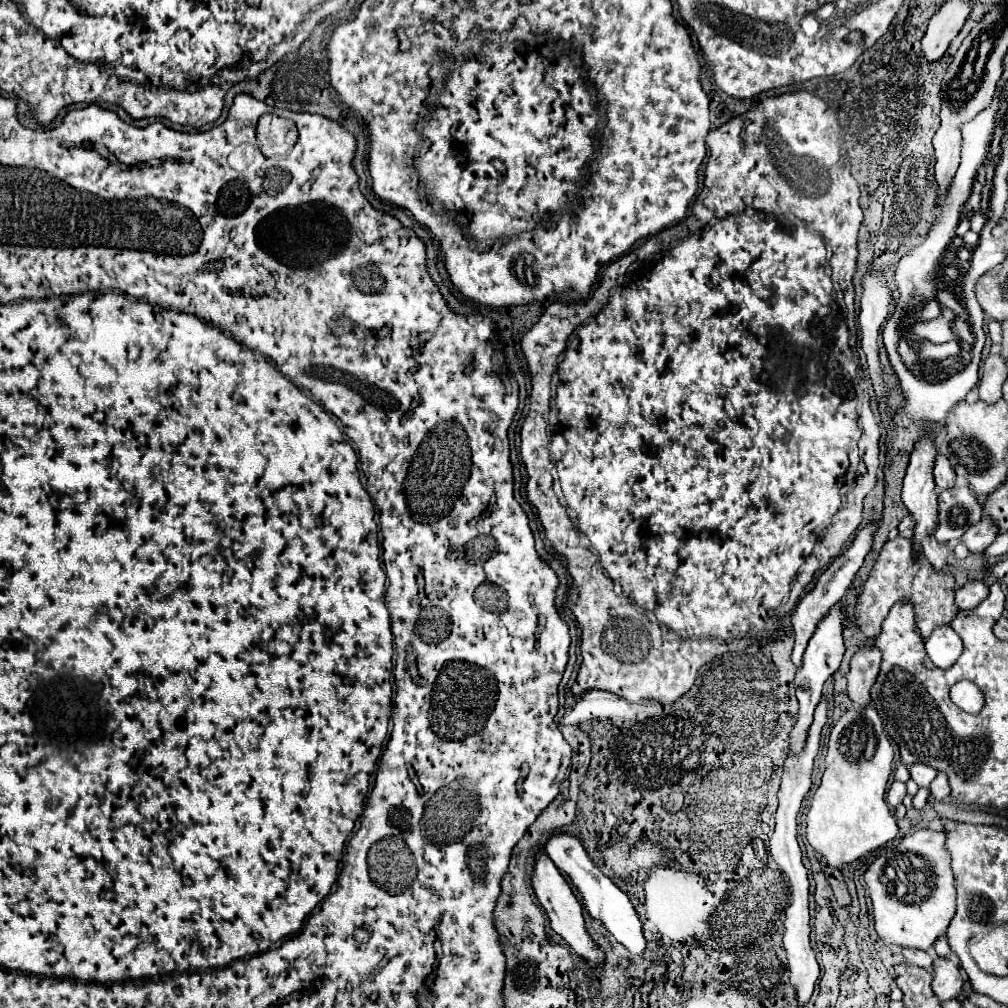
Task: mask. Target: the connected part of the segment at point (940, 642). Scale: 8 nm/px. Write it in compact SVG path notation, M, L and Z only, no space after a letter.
M938 626L926 640L926 652L938 668L950 668L962 654L962 638L952 626Z

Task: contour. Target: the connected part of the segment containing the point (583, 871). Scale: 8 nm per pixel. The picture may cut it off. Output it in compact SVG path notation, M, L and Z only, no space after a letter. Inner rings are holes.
M558 834L558 836L552 836L546 844L546 852L550 856L550 860L558 866L560 872L568 874L572 884L578 888L578 892L582 894L582 904L586 906L586 910L590 912L592 918L600 920L606 930L624 946L628 948L632 954L644 954L646 950L646 938L644 938L644 930L642 930L642 922L630 902L630 898L608 878L604 876L596 866L594 862L590 860L590 856L586 854L584 846L580 844L580 840L572 834Z

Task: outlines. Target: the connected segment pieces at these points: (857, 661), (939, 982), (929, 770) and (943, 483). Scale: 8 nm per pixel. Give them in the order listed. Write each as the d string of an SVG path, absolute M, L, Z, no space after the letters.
M874 646L862 648L854 654L848 672L848 696L856 706L868 706L870 688L874 686L880 672L880 652Z
M934 958L934 982L932 990L938 996L940 1002L960 998L962 996L962 974L960 968L954 966L954 962L944 960L944 958Z
M912 764L910 766L910 778L918 784L918 786L930 786L930 782L936 778L936 770L928 764Z
M938 454L936 458L936 466L934 466L934 480L938 490L948 490L956 484L956 474L948 462L948 458L944 458L942 454Z

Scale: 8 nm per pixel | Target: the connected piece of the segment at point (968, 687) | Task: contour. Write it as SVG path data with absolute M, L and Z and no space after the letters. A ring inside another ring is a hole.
M958 682L952 686L952 702L964 712L978 714L978 710L984 706L984 694L974 682Z

